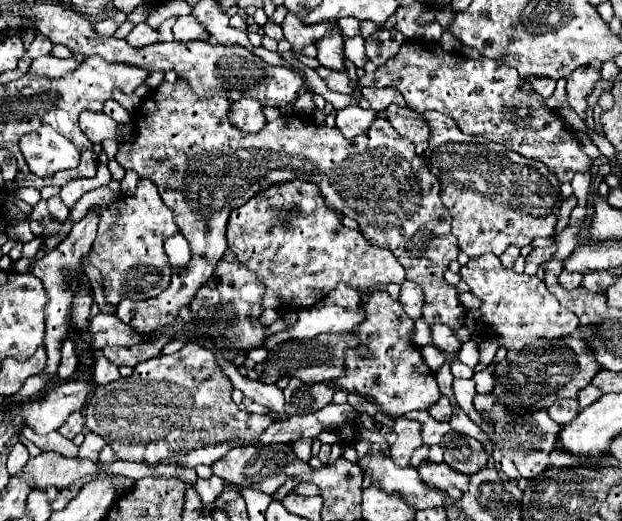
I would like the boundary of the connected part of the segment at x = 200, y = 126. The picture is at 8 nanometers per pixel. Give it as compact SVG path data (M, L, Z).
M178 79L176 83L168 83L168 81L164 81L158 89L150 91L142 101L144 101L144 103L134 111L134 117L138 117L138 121L136 121L136 135L134 135L134 141L130 141L130 143L122 143L122 145L118 147L116 161L118 161L124 169L132 169L132 171L136 171L140 177L148 177L150 181L156 183L162 201L164 201L164 203L174 211L174 215L176 215L174 221L176 221L176 225L180 227L180 233L182 233L182 235L186 237L186 241L190 243L190 249L192 249L192 261L190 261L190 265L188 265L186 269L174 269L174 271L172 271L172 283L170 283L170 285L168 285L156 299L148 299L148 301L122 299L122 301L118 303L118 317L120 317L120 321L132 325L132 329L142 331L142 333L154 333L154 331L162 329L164 325L172 323L174 317L178 315L178 309L184 307L184 305L188 305L188 303L192 301L192 297L198 293L198 289L212 277L212 271L214 271L218 259L220 259L220 257L224 255L224 251L228 249L228 247L226 247L226 223L228 223L228 217L230 217L232 209L244 205L250 197L254 197L256 193L268 189L268 187L274 185L274 183L292 181L292 179L302 179L302 181L312 181L312 183L316 183L316 185L322 189L324 199L326 199L326 203L328 203L332 209L338 209L342 215L352 217L354 221L358 221L358 225L360 225L360 233L362 233L372 245L390 249L390 251L394 253L394 257L396 257L396 259L400 261L400 265L406 269L406 279L418 283L420 289L424 291L424 311L422 311L422 319L424 319L428 325L444 323L444 325L448 325L448 327L452 327L452 329L460 329L460 317L464 317L464 309L460 307L460 301L458 301L458 289L456 289L456 287L450 287L450 285L442 279L442 275L444 275L448 263L450 263L452 259L458 257L460 249L458 249L456 237L450 233L452 217L448 215L448 209L446 209L446 207L442 205L442 201L440 201L440 181L436 179L436 175L432 175L432 173L428 171L424 159L414 151L412 143L410 143L408 139L404 139L402 135L398 135L398 133L392 129L392 125L388 123L388 119L380 119L380 117L378 117L376 123L372 123L372 127L370 127L364 135L358 135L356 139L346 139L344 135L340 135L340 131L338 131L336 127L316 125L316 123L310 123L310 121L306 121L306 119L302 119L302 117L296 117L296 115L278 117L276 121L266 123L266 127L264 127L260 133L244 133L244 131L240 131L238 127L234 127L234 125L230 123L230 119L228 119L228 111L230 111L230 101L228 101L228 99L224 99L224 97L210 97L210 99L196 97L184 79Z

